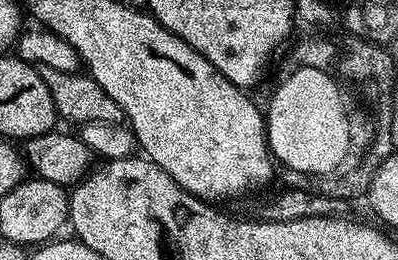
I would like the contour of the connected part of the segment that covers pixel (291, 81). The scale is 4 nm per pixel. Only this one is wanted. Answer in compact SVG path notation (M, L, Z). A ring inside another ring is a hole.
M305 65L290 74L277 87L268 109L266 107L268 146L275 160L301 175L332 167L344 153L346 121L343 110L346 106L337 80L324 71Z

